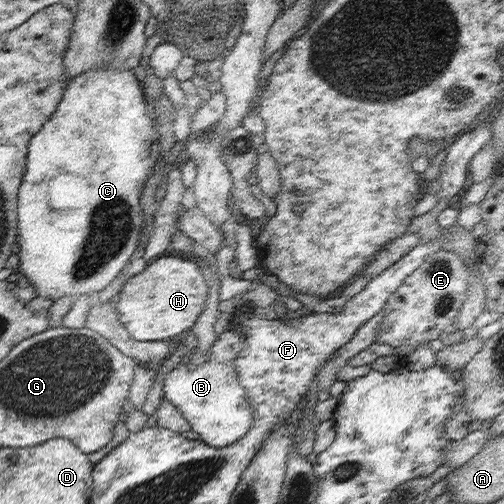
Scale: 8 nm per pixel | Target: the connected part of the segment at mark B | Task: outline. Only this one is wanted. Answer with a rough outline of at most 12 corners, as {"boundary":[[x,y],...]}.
{"boundary":[[234,361],[182,362],[164,399],[224,448],[252,426]]}

